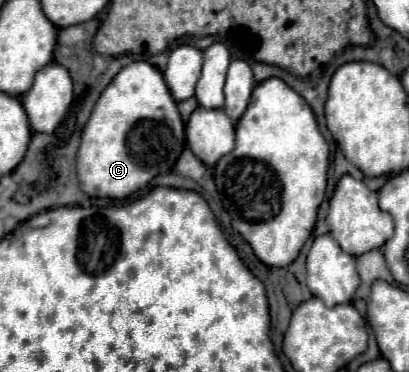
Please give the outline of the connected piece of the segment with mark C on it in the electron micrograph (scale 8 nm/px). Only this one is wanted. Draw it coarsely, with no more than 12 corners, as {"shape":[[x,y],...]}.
{"shape":[[126,65],[76,155],[88,197],[172,171],[184,123],[160,69]]}

